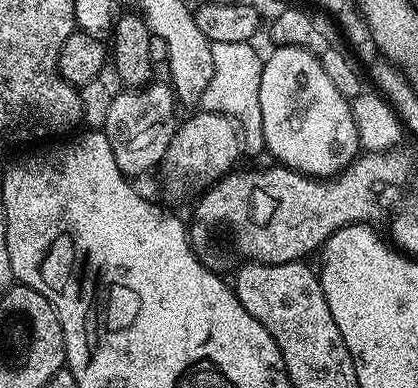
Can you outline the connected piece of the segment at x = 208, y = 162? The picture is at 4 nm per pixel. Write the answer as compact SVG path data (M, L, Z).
M196 111L193 117L188 117L176 126L176 134L166 151L162 162L162 170L168 176L168 189L172 193L180 193L184 189L183 177L192 177L192 181L199 187L207 186L210 182L219 180L225 173L235 166L235 161L242 157L242 134L237 122L224 113L206 113Z

